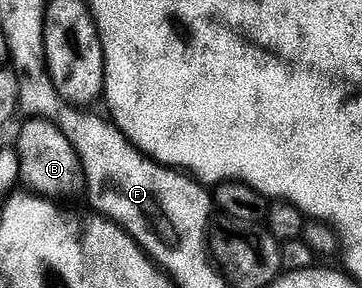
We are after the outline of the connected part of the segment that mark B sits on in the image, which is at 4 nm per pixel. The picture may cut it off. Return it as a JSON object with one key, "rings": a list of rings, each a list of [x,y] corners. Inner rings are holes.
{"rings":[[[28,119],[19,132],[19,178],[28,193],[50,202],[67,202],[82,197],[87,191],[85,170],[77,150],[65,138],[65,134],[51,121]]]}

